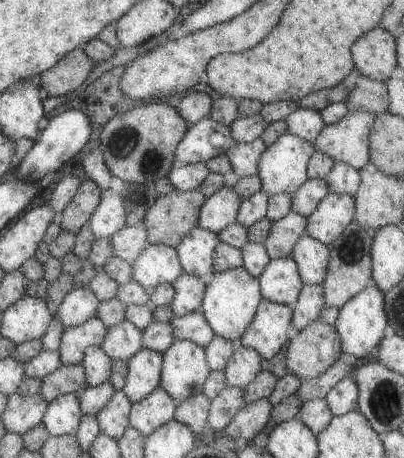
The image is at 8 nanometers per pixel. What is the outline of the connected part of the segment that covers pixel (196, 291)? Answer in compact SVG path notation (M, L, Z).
M182 272L171 285L173 297L169 306L176 317L196 311L201 306L206 282L199 277Z

